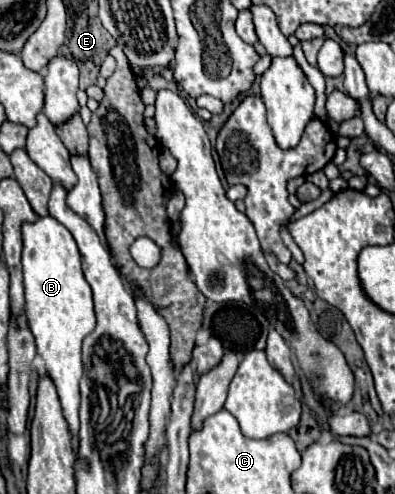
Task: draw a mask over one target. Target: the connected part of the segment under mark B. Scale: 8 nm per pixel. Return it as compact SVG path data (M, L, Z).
M39 217L35 223L23 225L23 285L25 285L25 315L29 321L29 329L35 337L37 355L45 361L45 375L51 377L51 381L57 387L63 415L69 423L73 449L77 453L79 449L79 381L83 375L81 367L81 341L95 329L95 313L93 313L93 299L91 299L91 287L83 277L81 271L81 255L79 249L71 237L71 233L53 217Z

